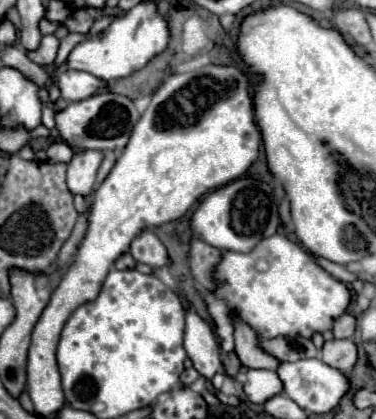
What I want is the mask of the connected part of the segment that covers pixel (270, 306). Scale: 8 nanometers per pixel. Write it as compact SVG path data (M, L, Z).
M283 235L263 239L249 253L225 253L215 271L215 279L217 291L205 295L205 303L215 321L223 353L233 351L233 325L227 319L227 311L237 311L259 333L259 321L263 321L263 335L271 339L277 335L311 337L315 331L323 333L331 329L333 319L343 315L349 305L349 289L321 269L301 245Z

